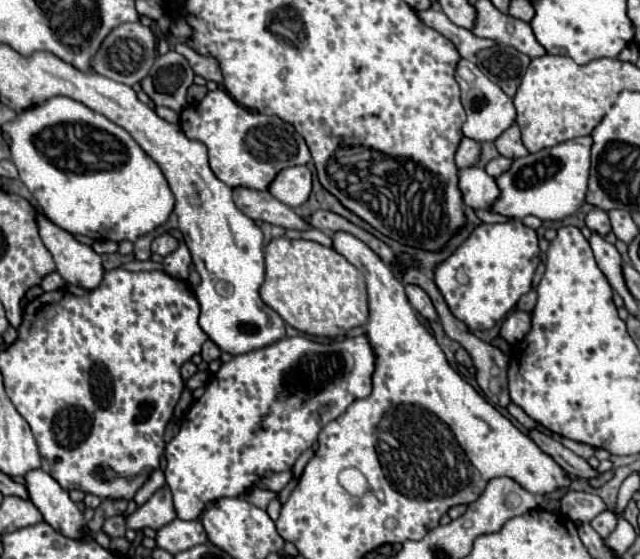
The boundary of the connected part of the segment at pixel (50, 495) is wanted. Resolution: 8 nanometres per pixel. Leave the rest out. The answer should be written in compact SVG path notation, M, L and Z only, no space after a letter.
M30 470L24 476L30 502L40 510L44 522L68 538L80 538L86 522L68 492L44 470Z

